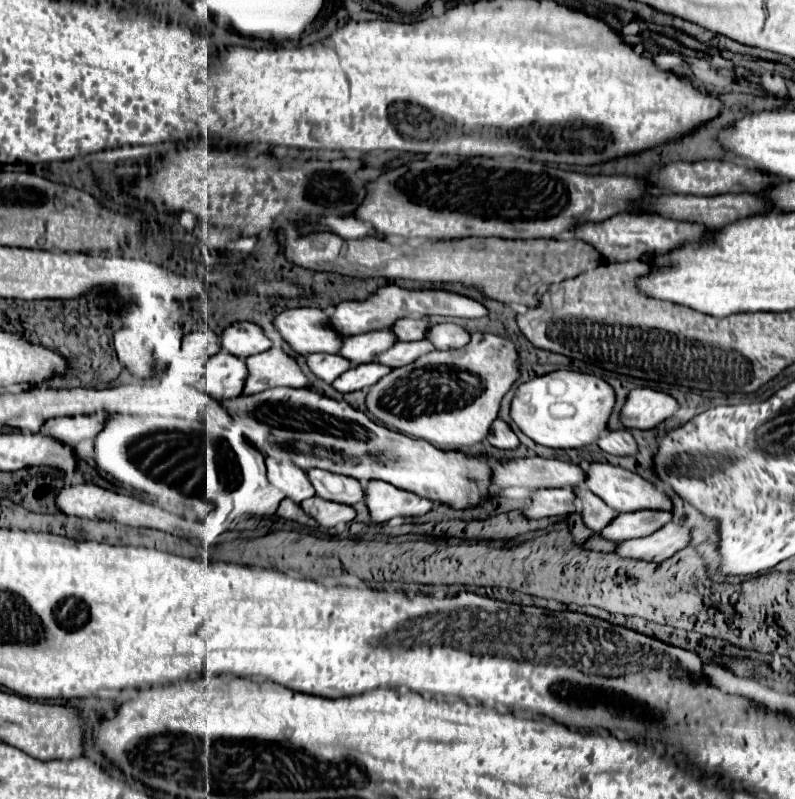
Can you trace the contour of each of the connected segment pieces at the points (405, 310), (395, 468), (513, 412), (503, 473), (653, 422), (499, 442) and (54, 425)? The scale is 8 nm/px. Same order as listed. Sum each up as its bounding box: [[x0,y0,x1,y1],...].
[[330,286,486,336],[222,388,494,510],[510,368,614,448],[490,458,584,490],[620,388,678,430],[486,418,520,450],[46,414,108,448]]

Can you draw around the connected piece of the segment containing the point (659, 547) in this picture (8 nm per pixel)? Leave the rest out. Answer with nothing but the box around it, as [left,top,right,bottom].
[614,522,688,562]

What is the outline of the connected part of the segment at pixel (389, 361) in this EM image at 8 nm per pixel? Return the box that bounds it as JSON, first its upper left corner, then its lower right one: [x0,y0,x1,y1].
[376,340,434,368]

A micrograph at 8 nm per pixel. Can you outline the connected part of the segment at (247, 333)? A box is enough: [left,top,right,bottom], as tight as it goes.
[220,322,272,358]

